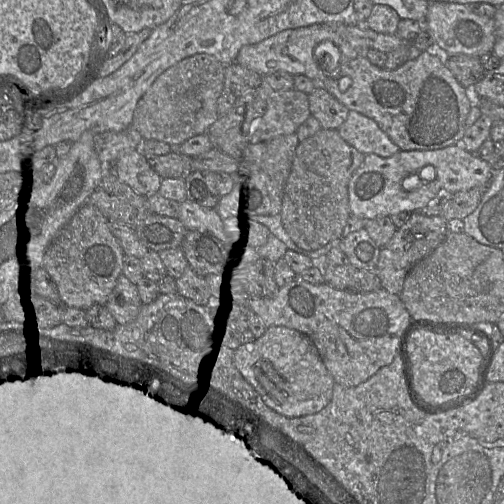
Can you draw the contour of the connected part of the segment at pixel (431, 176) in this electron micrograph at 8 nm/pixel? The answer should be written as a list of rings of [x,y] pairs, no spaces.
[[[460,141],[440,149],[400,150],[390,157],[367,154],[348,184],[350,212],[369,220],[400,212],[421,211],[440,191],[454,194],[475,187],[487,187],[494,173],[489,163],[463,148]]]

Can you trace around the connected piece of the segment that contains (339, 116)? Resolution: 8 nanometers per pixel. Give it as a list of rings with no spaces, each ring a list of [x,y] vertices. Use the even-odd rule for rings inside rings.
[[[316,86],[308,94],[311,115],[318,120],[322,129],[338,129],[347,118],[349,110],[331,93]]]

